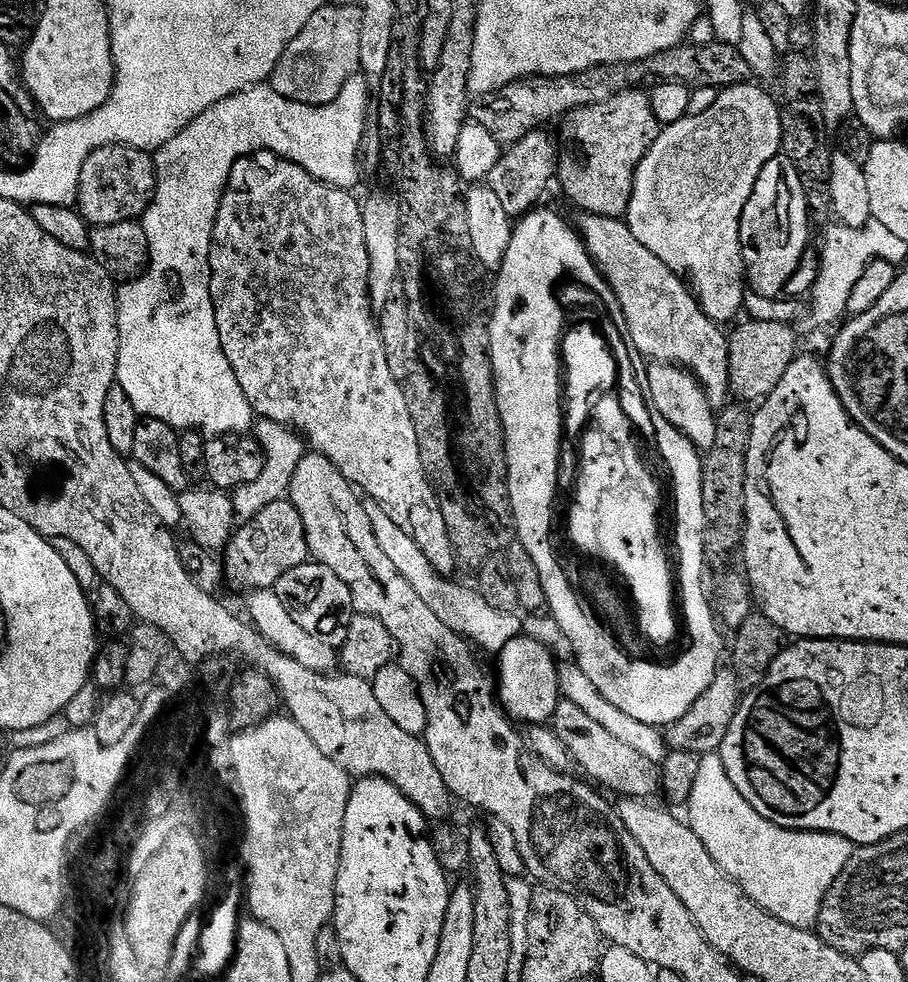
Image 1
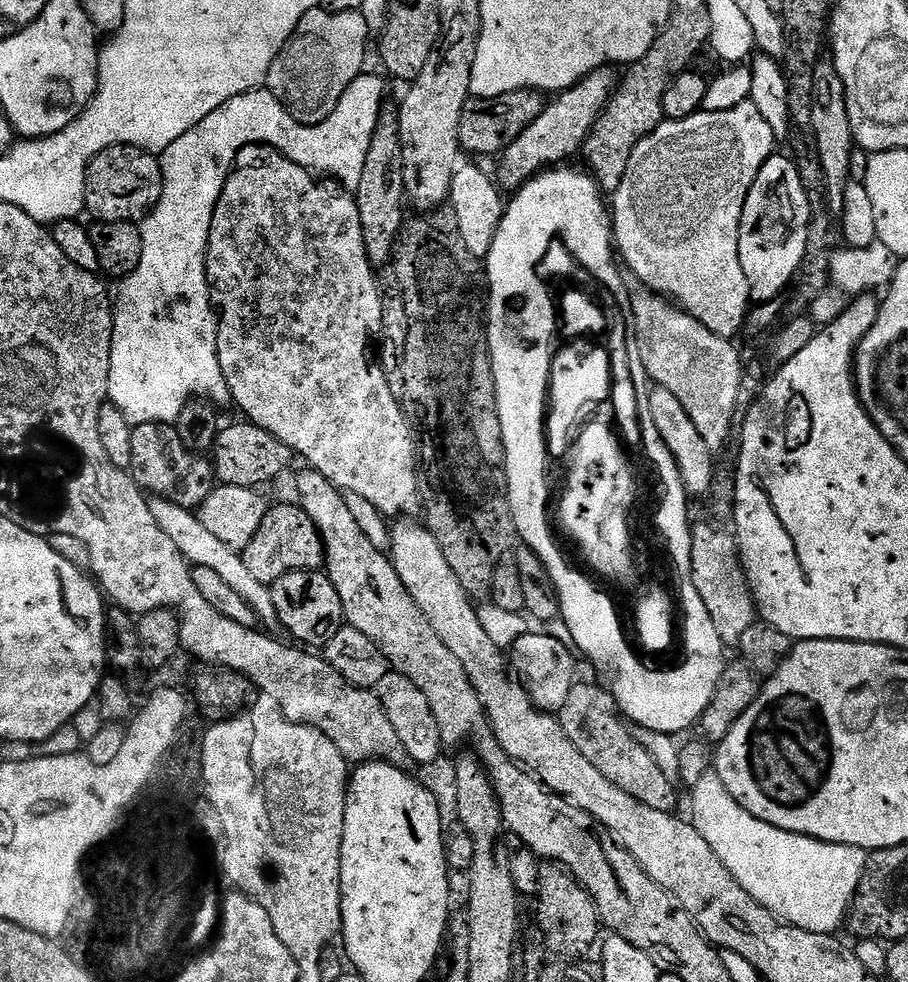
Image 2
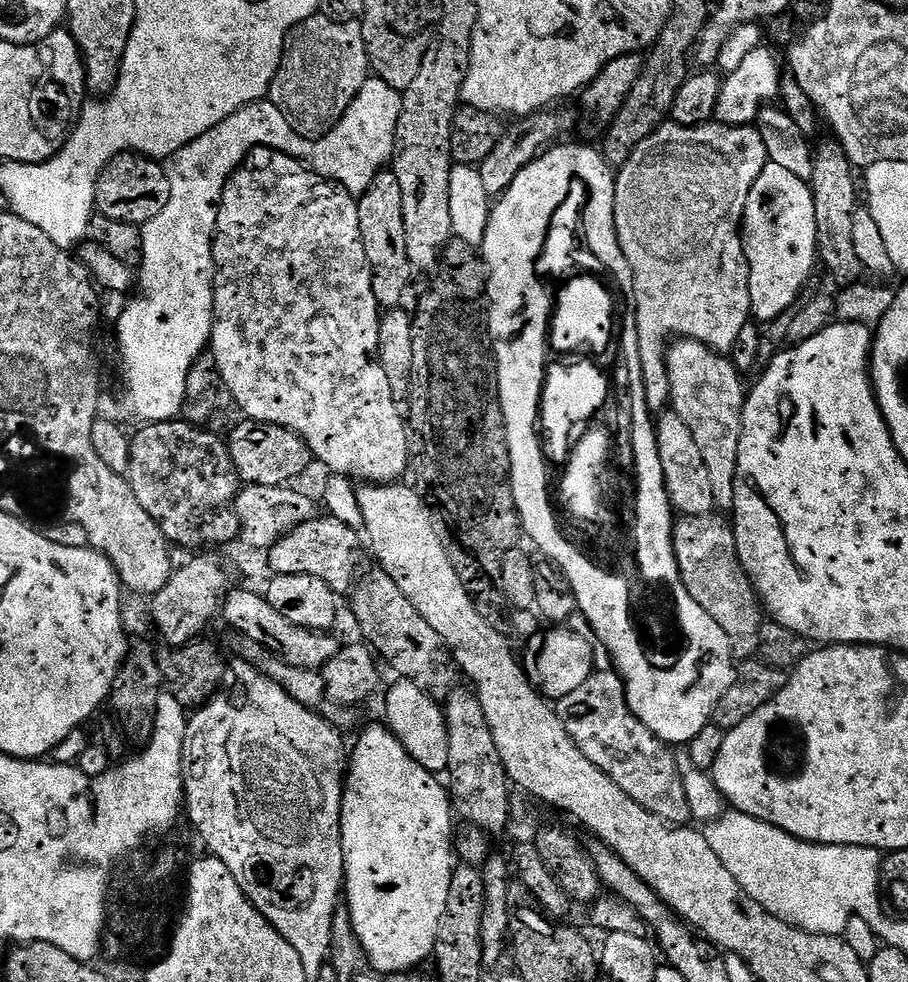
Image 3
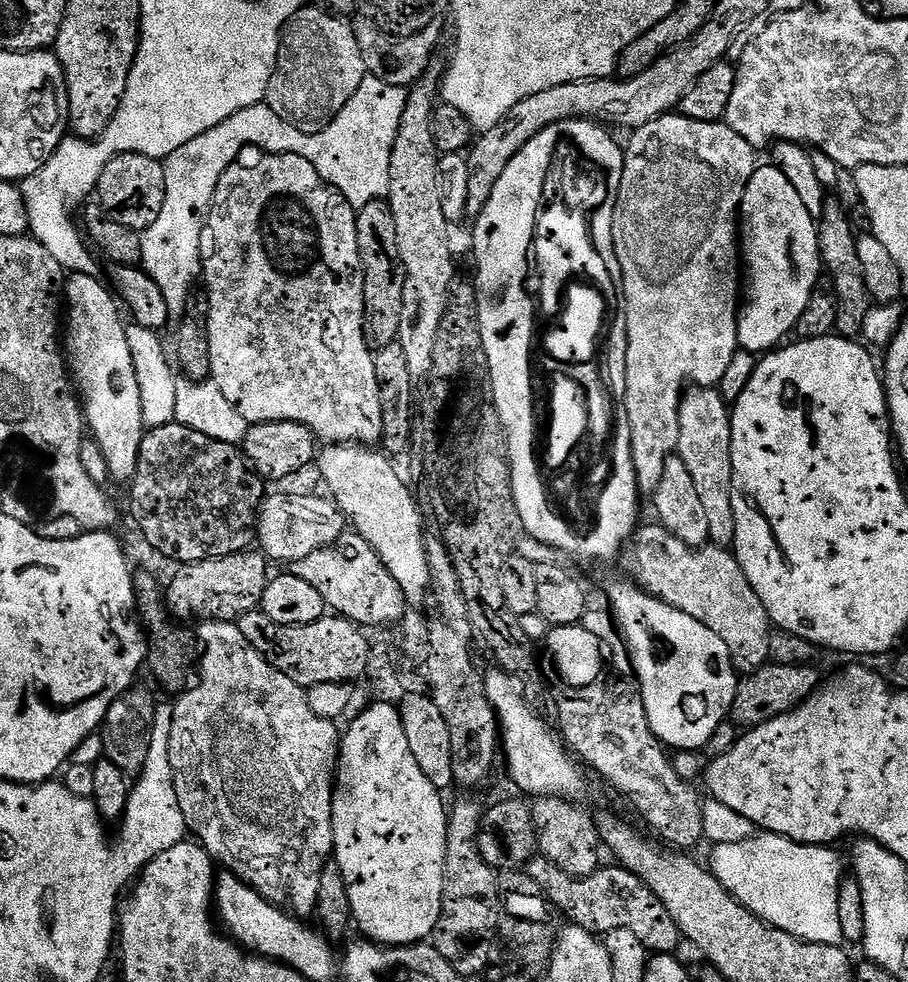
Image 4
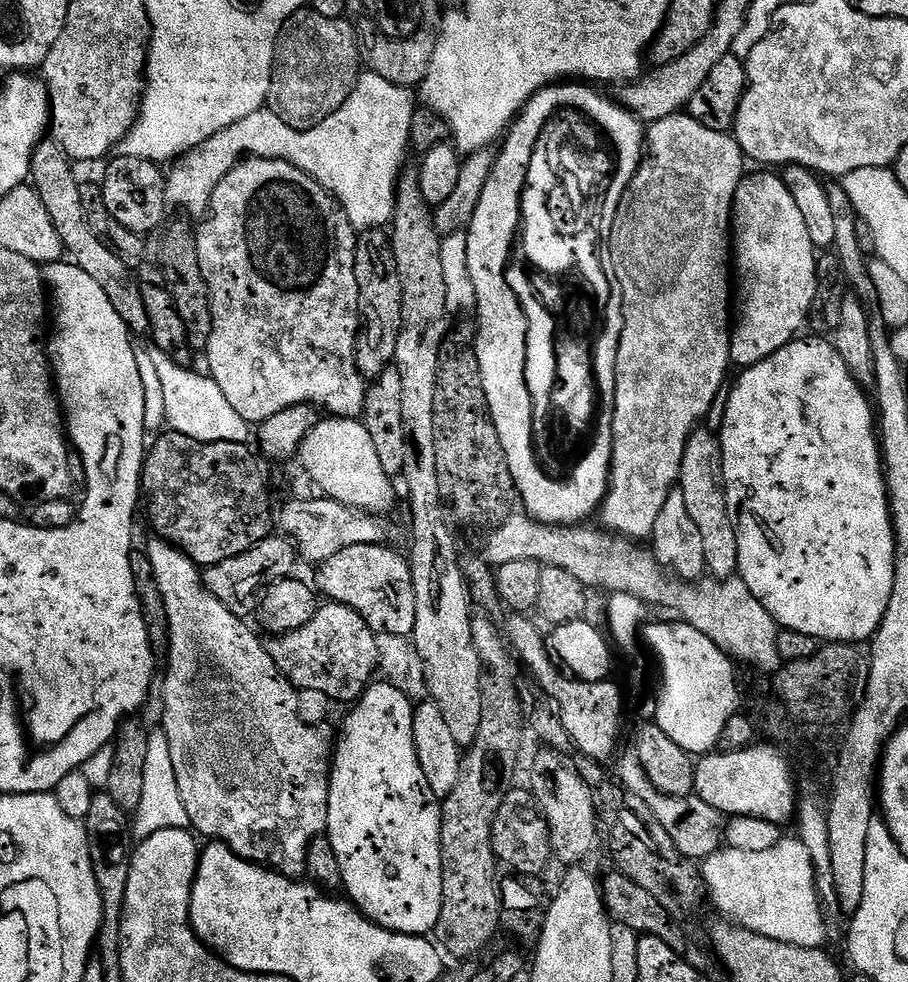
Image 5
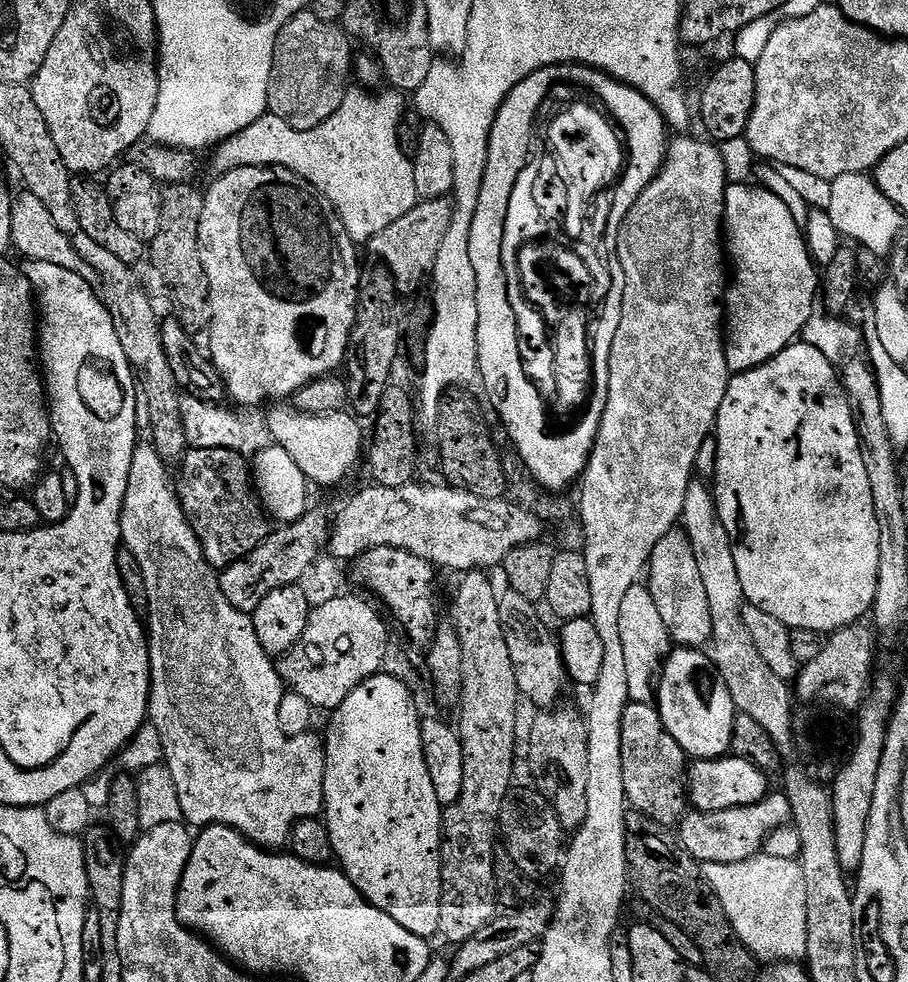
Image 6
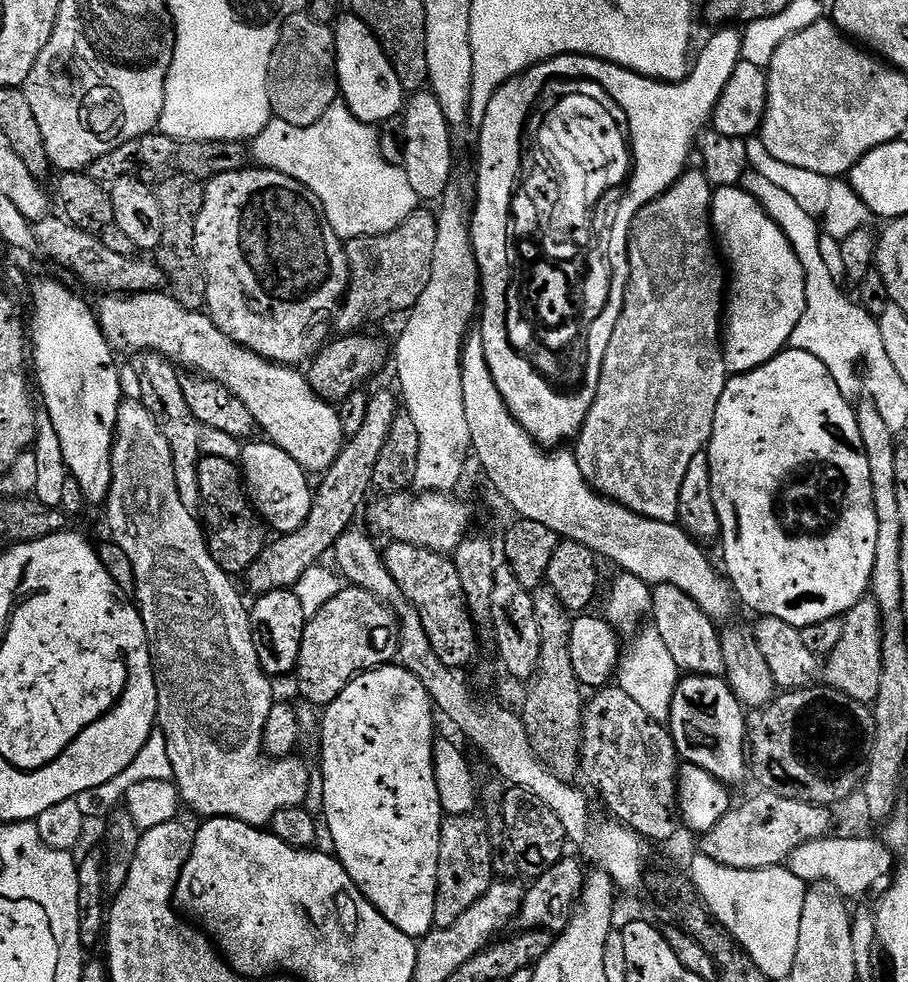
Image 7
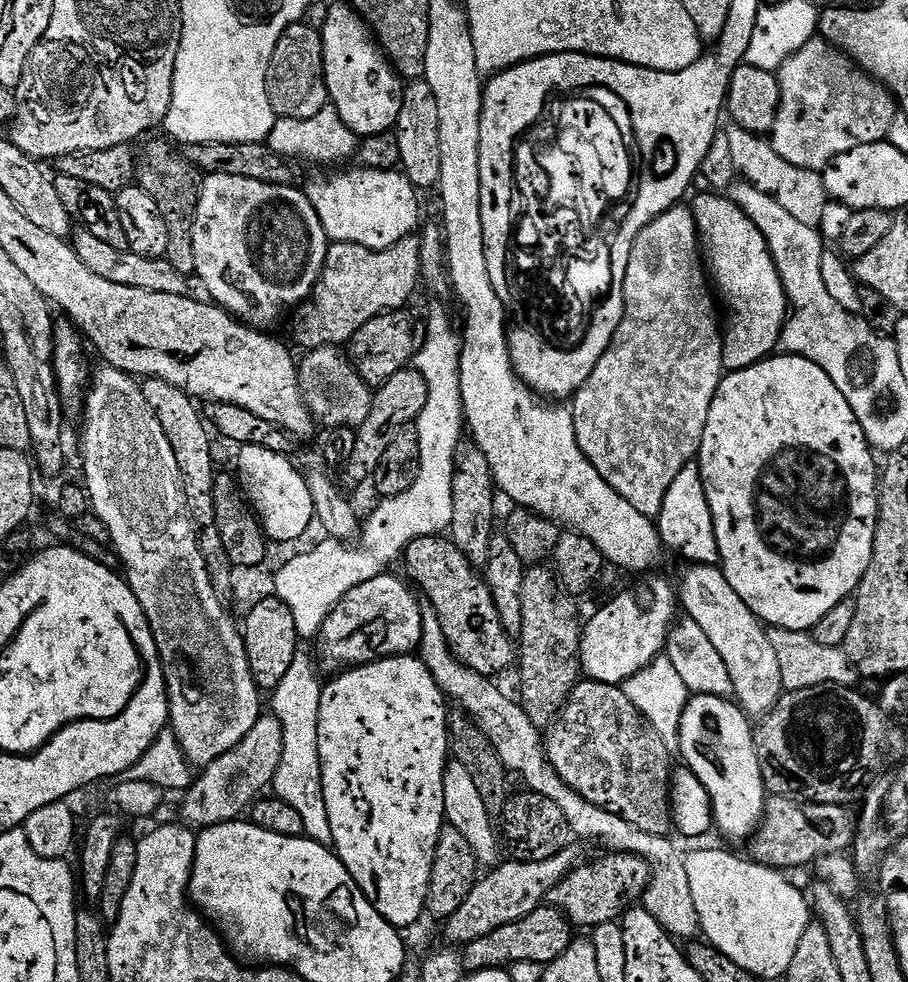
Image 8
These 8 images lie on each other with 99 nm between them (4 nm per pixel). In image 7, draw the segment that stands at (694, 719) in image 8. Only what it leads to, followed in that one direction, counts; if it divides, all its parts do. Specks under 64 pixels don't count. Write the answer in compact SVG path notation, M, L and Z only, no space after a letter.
M685 675L674 690L672 709L668 715L672 741L676 744L681 761L706 770L724 784L735 786L746 776L746 708L732 693L727 679L718 676Z

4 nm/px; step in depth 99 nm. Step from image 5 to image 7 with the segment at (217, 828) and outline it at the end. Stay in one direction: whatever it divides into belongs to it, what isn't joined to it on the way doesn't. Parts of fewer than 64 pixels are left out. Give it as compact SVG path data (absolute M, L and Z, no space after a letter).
M124 402L120 405L112 445L112 485L106 501L108 528L112 531L117 546L124 551L124 556L128 559L129 566L132 567L132 576L136 579L134 600L140 609L142 622L146 626L148 649L152 655L152 669L158 690L158 710L156 711L158 731L166 738L166 751L170 754L172 780L180 792L183 807L187 811L189 808L190 811L197 812L200 818L229 816L255 828L267 829L271 825L274 814L278 814L278 810L299 808L307 801L310 783L308 768L302 761L296 760L297 758L271 759L265 753L264 731L266 730L266 718L270 718L270 710L274 703L274 697L272 697L273 681L265 674L258 662L258 650L254 646L254 638L252 637L252 617L249 605L247 603L244 605L239 590L232 585L233 577L229 573L223 572L218 566L218 562L214 562L208 549L206 532L201 521L190 510L186 510L186 506L182 506L182 494L178 494L178 482L174 478L174 458L170 450L170 442L166 442L158 422L150 414L150 410L146 410L139 402L128 403Z

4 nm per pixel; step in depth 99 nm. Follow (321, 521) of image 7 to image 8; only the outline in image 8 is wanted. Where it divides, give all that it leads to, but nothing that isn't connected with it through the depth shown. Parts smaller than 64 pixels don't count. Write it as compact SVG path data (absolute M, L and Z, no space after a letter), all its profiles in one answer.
M414 370L394 374L394 378L375 389L370 406L370 418L366 418L366 422L362 422L362 426L355 429L357 442L346 465L348 476L354 483L360 484L363 480L368 482L373 479L379 470L383 454L393 445L394 438L401 433L403 427L411 425L422 414L422 409L426 406L427 393L422 374Z

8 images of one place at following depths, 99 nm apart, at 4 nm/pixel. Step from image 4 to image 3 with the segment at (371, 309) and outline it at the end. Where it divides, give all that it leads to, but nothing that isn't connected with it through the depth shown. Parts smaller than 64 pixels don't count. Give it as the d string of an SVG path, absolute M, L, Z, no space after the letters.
M390 168L380 171L367 190L357 199L359 206L358 224L362 233L366 260L372 272L371 286L375 300L383 309L399 307L404 292L414 276L414 269L406 254L406 232L402 213L402 188L398 178Z

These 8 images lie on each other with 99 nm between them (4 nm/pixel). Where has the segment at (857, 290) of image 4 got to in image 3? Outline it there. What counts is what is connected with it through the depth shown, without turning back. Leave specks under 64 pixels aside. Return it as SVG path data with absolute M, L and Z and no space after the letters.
M827 139L820 145L817 143L812 154L814 174L810 187L814 198L817 257L821 267L824 266L831 278L843 288L859 283L864 274L855 253L853 237L854 214L858 207L858 176L839 140Z

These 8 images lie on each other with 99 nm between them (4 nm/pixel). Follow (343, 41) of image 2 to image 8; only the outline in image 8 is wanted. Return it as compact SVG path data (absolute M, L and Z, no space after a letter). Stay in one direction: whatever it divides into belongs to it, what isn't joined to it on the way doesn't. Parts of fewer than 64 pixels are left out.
M306 22L290 24L282 34L268 67L268 97L270 106L280 118L314 118L314 114L329 107L322 58L322 38L319 31Z

